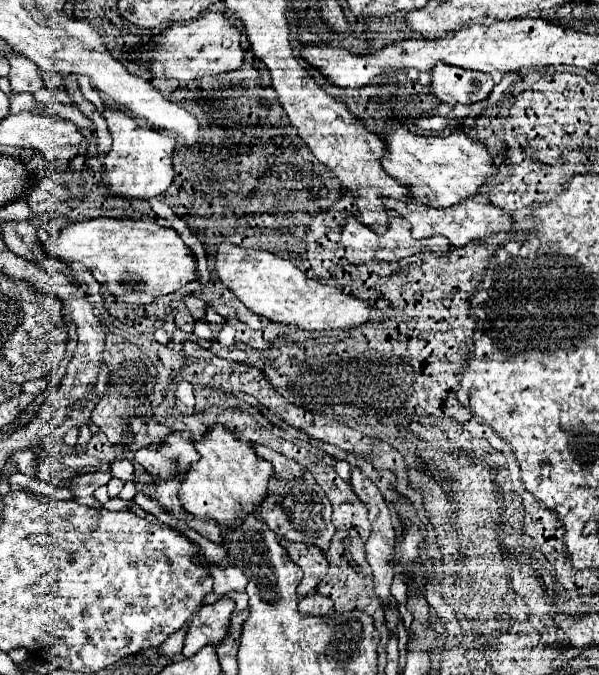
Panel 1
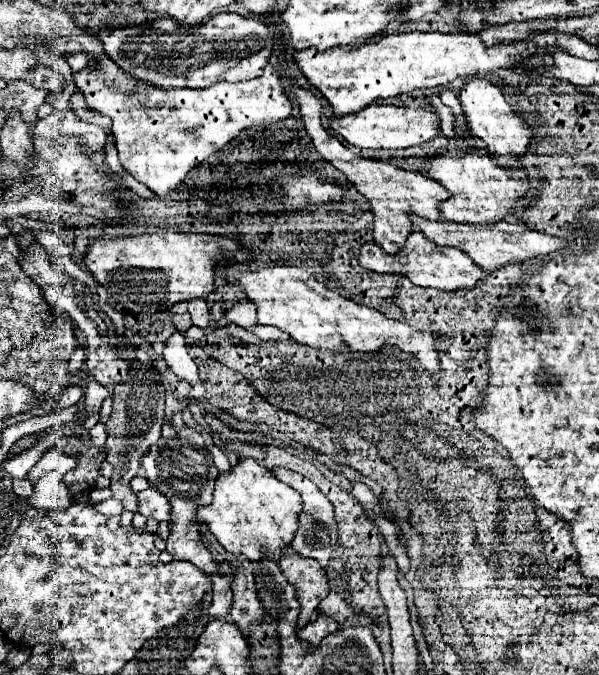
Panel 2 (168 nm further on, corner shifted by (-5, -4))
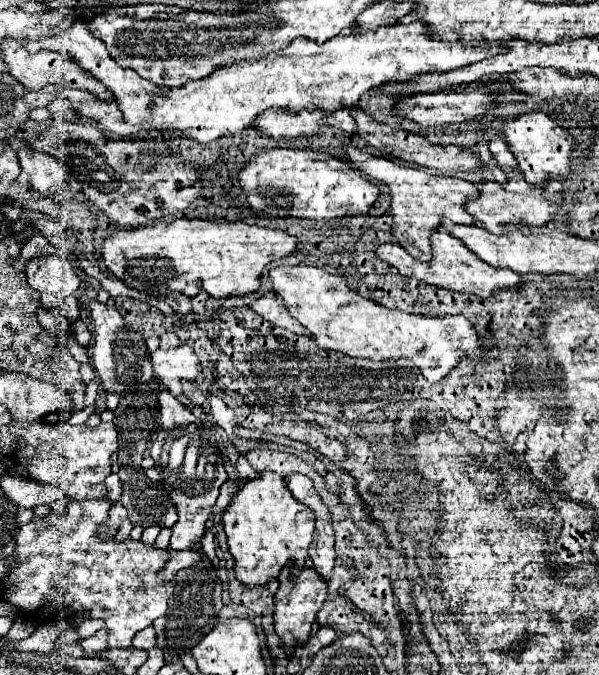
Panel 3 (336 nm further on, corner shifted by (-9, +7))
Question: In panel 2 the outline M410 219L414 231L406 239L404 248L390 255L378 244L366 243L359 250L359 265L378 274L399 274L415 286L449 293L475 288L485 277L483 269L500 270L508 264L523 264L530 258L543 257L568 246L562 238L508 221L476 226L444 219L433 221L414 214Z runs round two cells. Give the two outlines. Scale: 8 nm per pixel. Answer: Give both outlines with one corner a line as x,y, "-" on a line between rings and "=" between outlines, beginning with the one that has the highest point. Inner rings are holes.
414,214
410,215
415,231
422,232
427,240
431,240
437,246
451,246
462,250
474,261
479,268
485,270
500,270
508,264
523,264
530,258
538,258
562,250
568,246
568,242
556,236
544,234
528,227
525,224
515,224
508,221
500,221
491,225
459,224
448,222
444,219
436,221
426,219
=
415,230
409,234
404,248
395,255
386,253
375,243
366,243
359,251
359,265
362,268
378,274
399,274
411,280
415,286
435,289
443,293
475,288
485,277
483,269
474,264
474,261
462,250
451,246
437,246
431,240
427,240
422,232

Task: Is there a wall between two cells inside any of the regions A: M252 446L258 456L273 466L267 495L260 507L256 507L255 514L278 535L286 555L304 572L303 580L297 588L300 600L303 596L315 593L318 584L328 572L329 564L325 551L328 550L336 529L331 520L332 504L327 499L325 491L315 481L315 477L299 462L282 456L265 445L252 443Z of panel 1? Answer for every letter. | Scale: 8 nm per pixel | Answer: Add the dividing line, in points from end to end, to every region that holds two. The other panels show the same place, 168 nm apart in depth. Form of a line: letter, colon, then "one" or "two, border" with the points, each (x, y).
A: two, border (279, 538), (285, 537), (293, 541), (313, 543), (324, 551)

